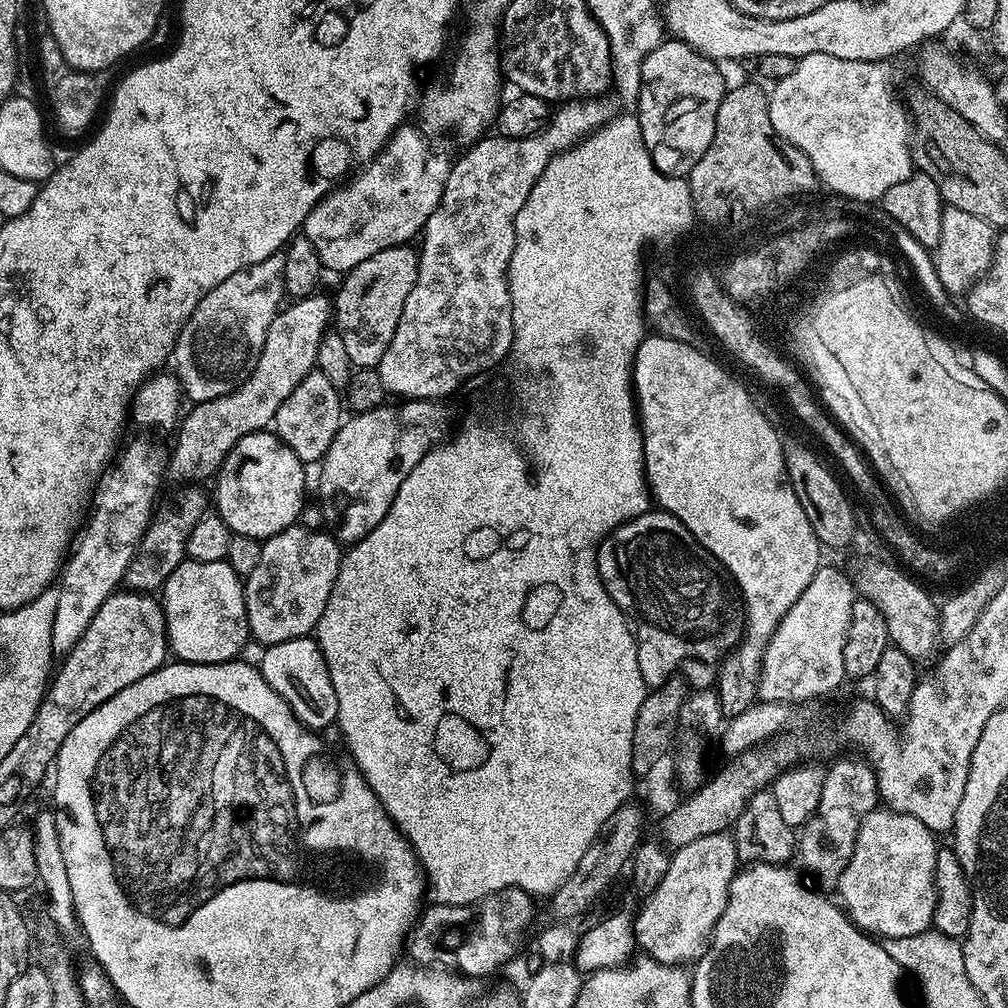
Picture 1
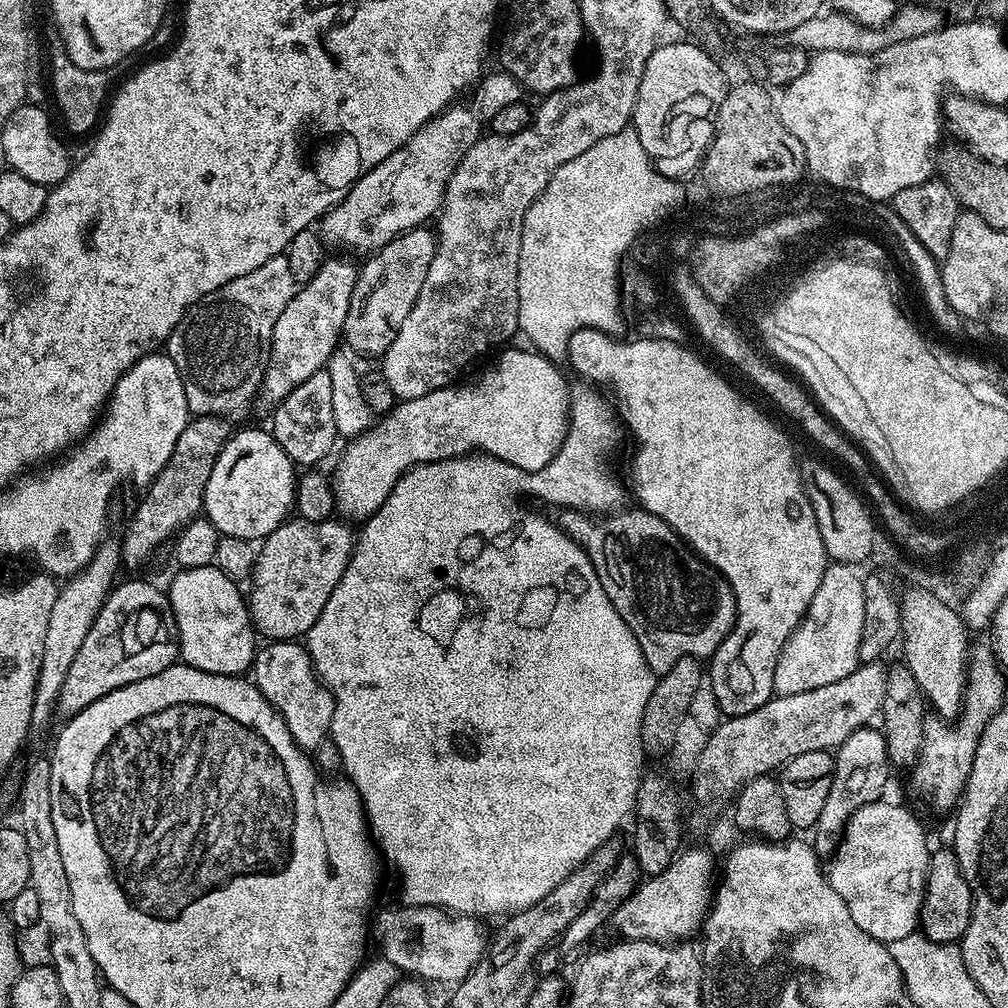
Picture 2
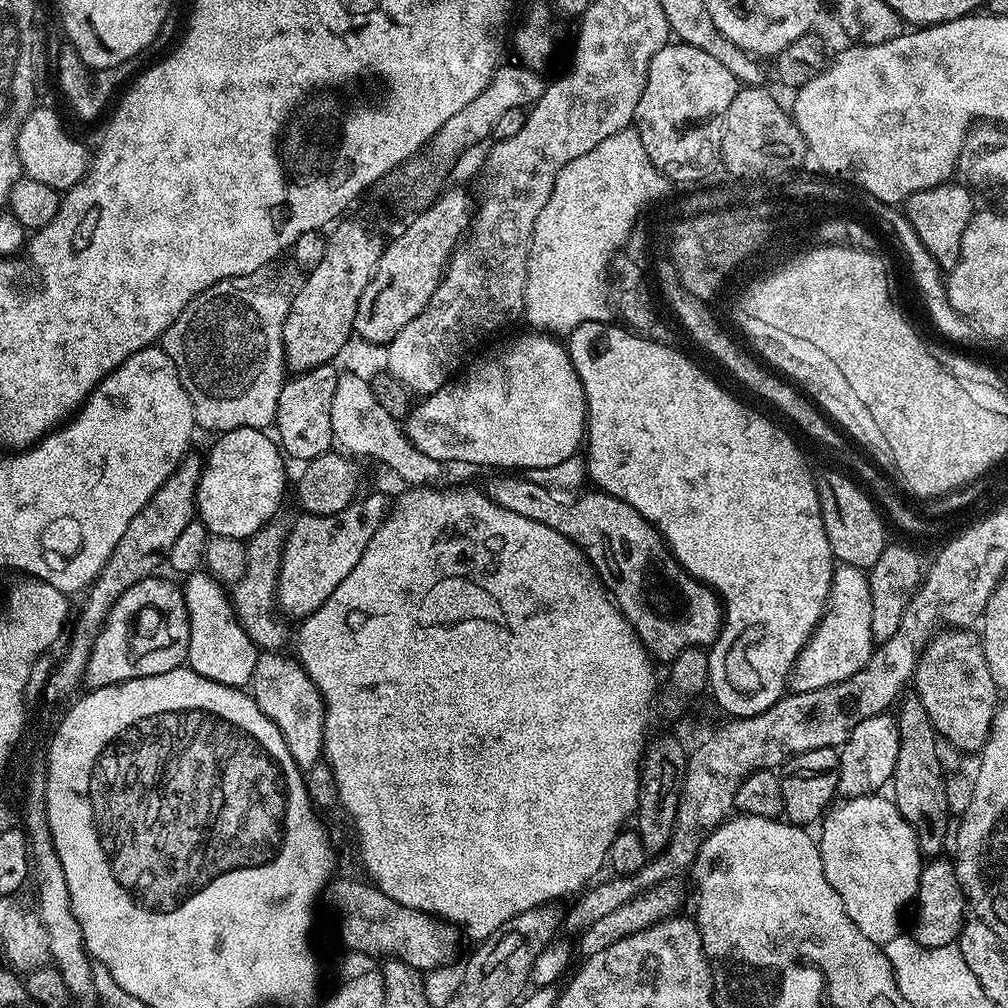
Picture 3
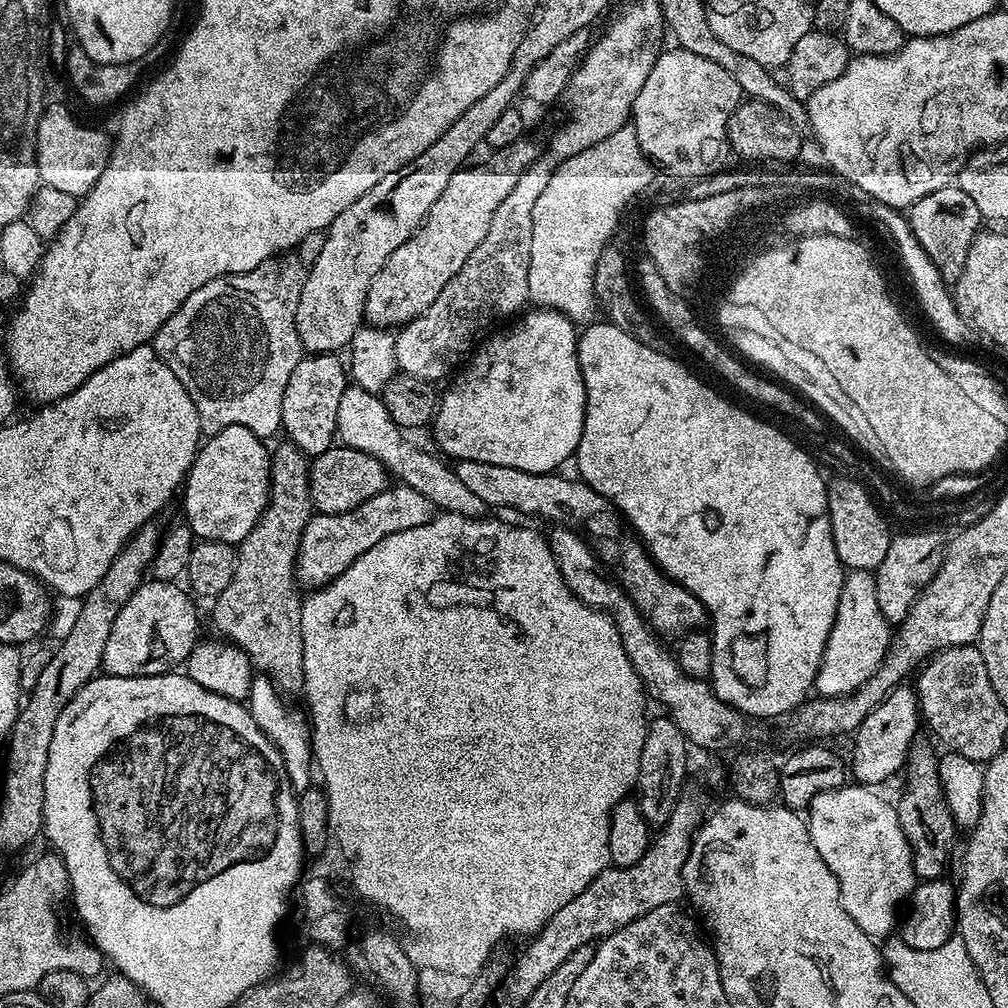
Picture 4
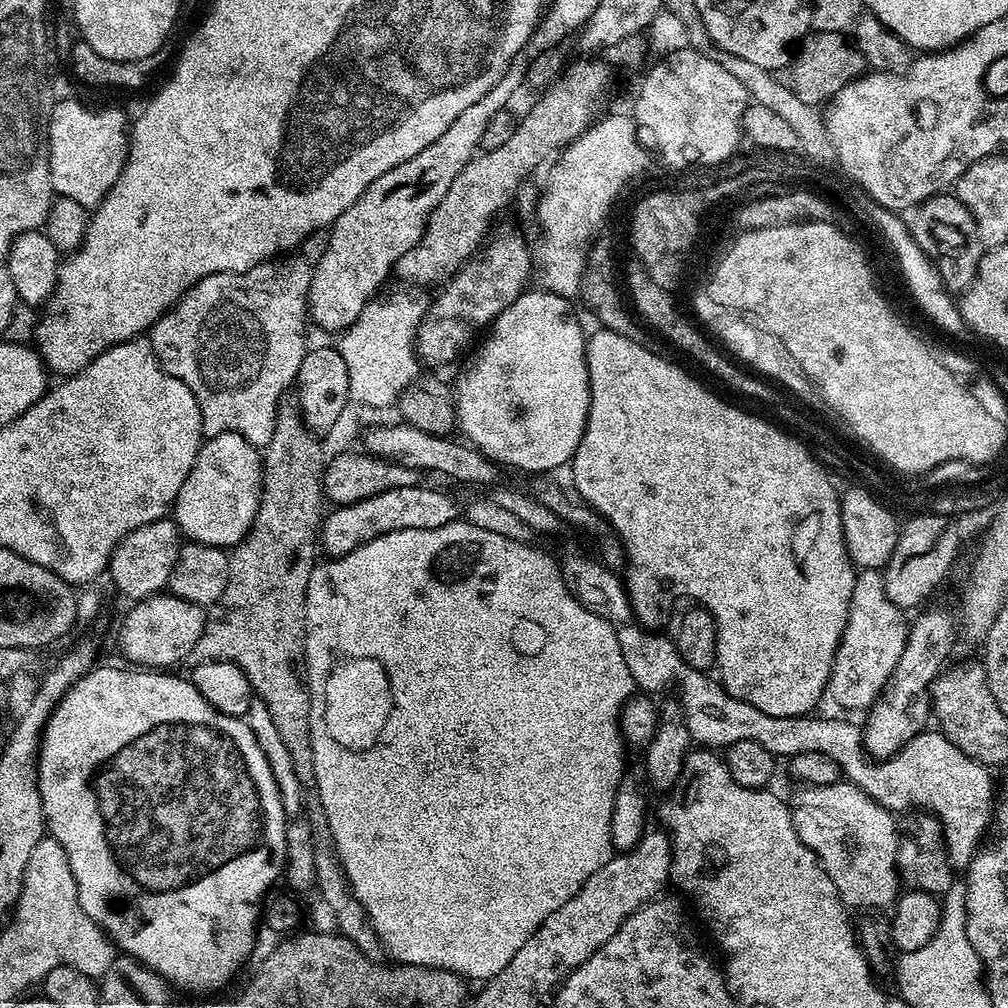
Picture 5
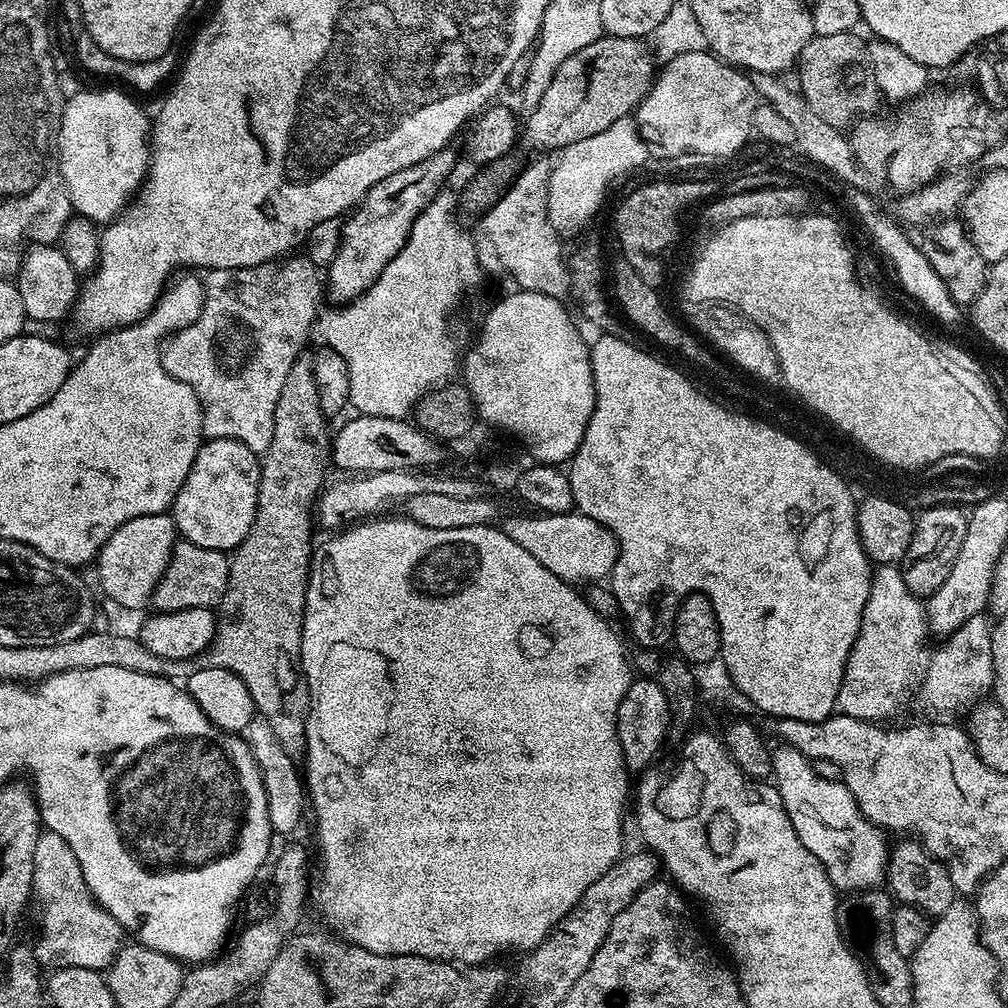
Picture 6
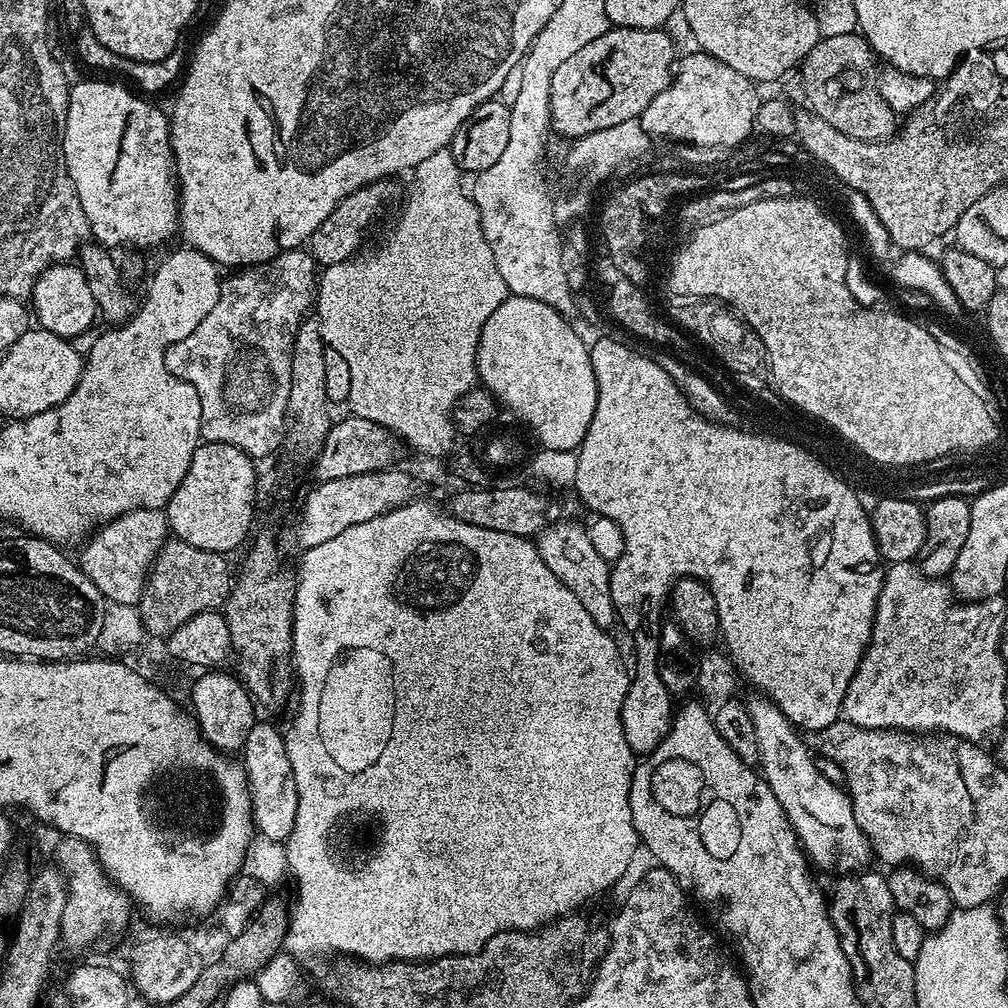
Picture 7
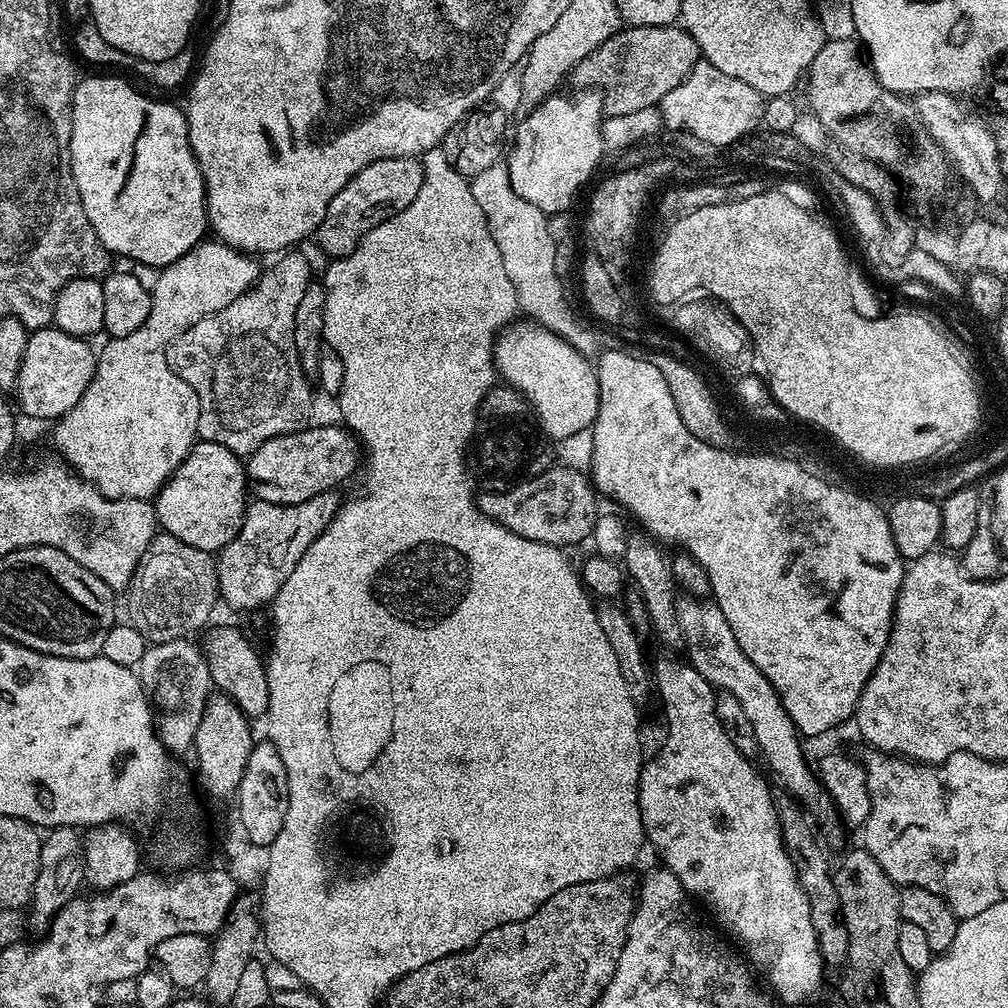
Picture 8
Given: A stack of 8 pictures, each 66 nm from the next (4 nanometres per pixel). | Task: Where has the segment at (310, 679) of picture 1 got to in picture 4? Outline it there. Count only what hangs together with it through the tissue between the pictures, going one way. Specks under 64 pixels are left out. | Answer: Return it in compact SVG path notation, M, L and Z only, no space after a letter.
M263 674L253 675L252 685L248 691L246 701L247 710L254 718L254 722L258 722L262 734L266 734L266 738L270 738L270 742L274 742L274 746L282 754L282 762L286 766L288 780L291 782L293 789L297 793L301 793L307 790L314 780L312 734L305 713L303 711L301 711L302 713L291 712L288 709L287 702L283 699L287 700L280 689L272 683L272 679L269 676Z

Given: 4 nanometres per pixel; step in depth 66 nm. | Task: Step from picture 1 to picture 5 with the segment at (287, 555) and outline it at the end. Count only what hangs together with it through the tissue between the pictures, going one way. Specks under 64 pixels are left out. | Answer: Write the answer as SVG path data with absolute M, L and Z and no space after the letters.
M402 486L375 493L353 504L333 507L323 517L318 533L318 544L323 555L325 552L325 557L339 558L394 530L438 530L438 526L446 526L458 519L458 504L456 508L455 502L446 493L428 487Z

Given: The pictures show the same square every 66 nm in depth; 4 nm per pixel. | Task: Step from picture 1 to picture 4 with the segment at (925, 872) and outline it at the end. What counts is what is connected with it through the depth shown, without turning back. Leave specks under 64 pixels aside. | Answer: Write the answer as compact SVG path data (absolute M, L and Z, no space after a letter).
M855 782L845 783L842 788L826 790L826 794L818 794L818 798L809 802L806 823L818 854L822 854L822 862L830 866L830 874L834 874L838 882L846 914L850 914L850 918L858 922L858 926L867 936L888 938L893 935L898 924L896 911L900 912L902 905L912 895L918 877L912 865L912 851L906 842L906 834L902 834L896 809L891 803L887 804L876 792L879 791Z

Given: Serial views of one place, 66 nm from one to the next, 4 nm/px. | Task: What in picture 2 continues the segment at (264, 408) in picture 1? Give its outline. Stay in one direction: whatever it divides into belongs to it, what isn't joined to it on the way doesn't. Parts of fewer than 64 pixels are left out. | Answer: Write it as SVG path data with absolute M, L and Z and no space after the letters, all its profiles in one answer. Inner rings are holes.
M328 258L307 282L297 287L294 298L286 302L286 310L282 310L278 322L274 322L272 350L268 353L264 382L258 393L261 401L264 399L269 406L278 405L294 386L302 386L306 378L327 369L328 360L342 344L346 310L350 310L350 294L357 271L355 263ZM218 416L189 419L186 430L182 430L174 446L174 454L170 454L170 462L166 462L155 480L147 485L145 492L148 493L141 498L124 532L124 540L119 541L120 563L125 569L142 567L162 544L168 539L169 543L180 529L201 515L206 482L210 482L210 470L214 470L214 462L230 435L228 424L227 419Z

